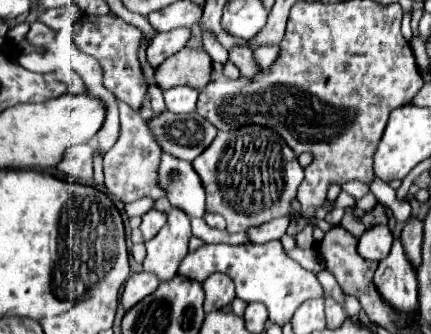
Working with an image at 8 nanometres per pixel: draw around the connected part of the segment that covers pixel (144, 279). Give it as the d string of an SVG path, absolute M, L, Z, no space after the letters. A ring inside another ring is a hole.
M136 272L132 274L126 284L124 284L124 294L122 294L122 304L124 304L124 310L132 308L132 304L138 304L144 296L152 294L156 288L158 288L160 280L156 280L156 276L148 274L148 272Z

